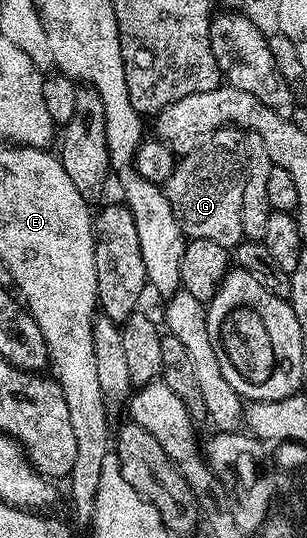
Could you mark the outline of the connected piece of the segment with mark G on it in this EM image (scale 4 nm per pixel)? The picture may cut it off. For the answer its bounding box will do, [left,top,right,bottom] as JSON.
[163,127,248,249]

